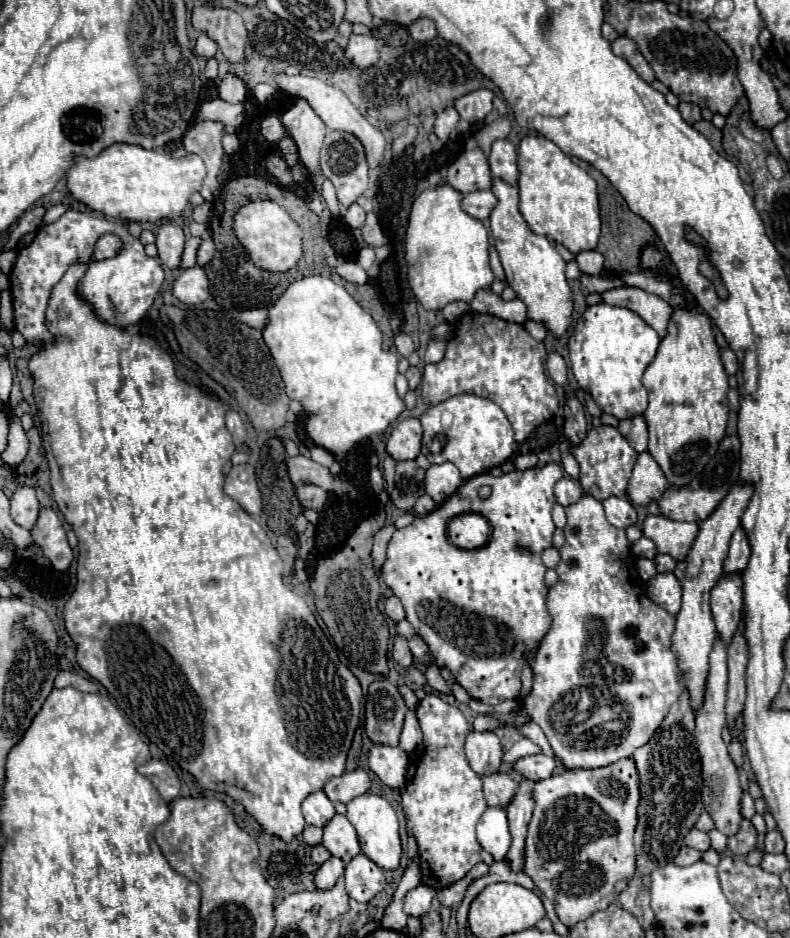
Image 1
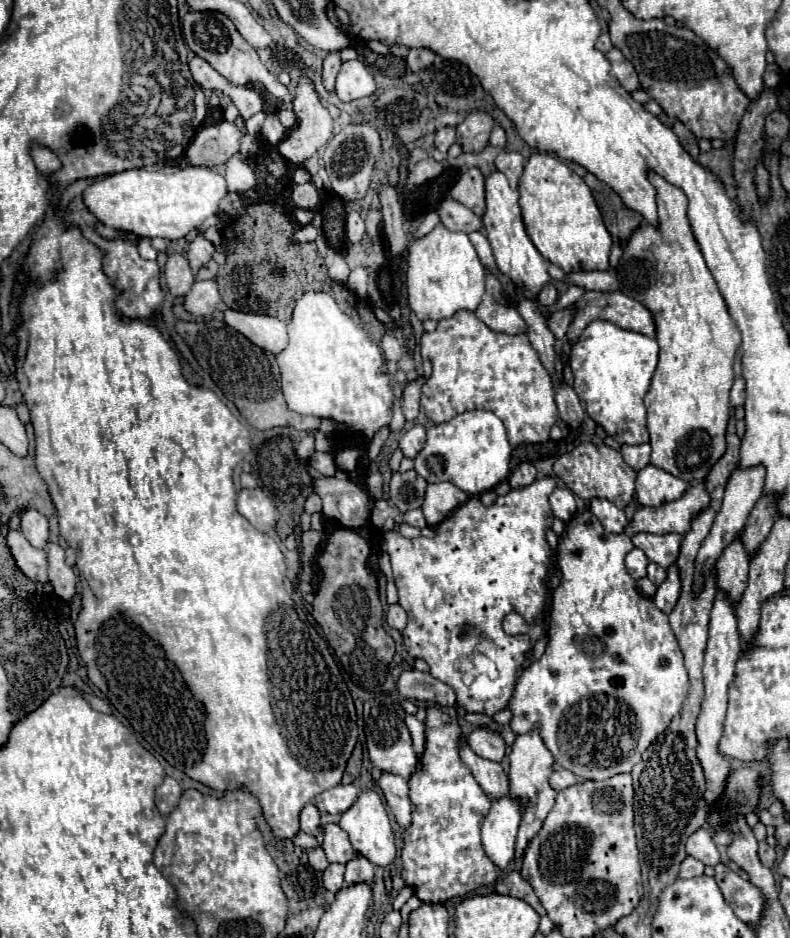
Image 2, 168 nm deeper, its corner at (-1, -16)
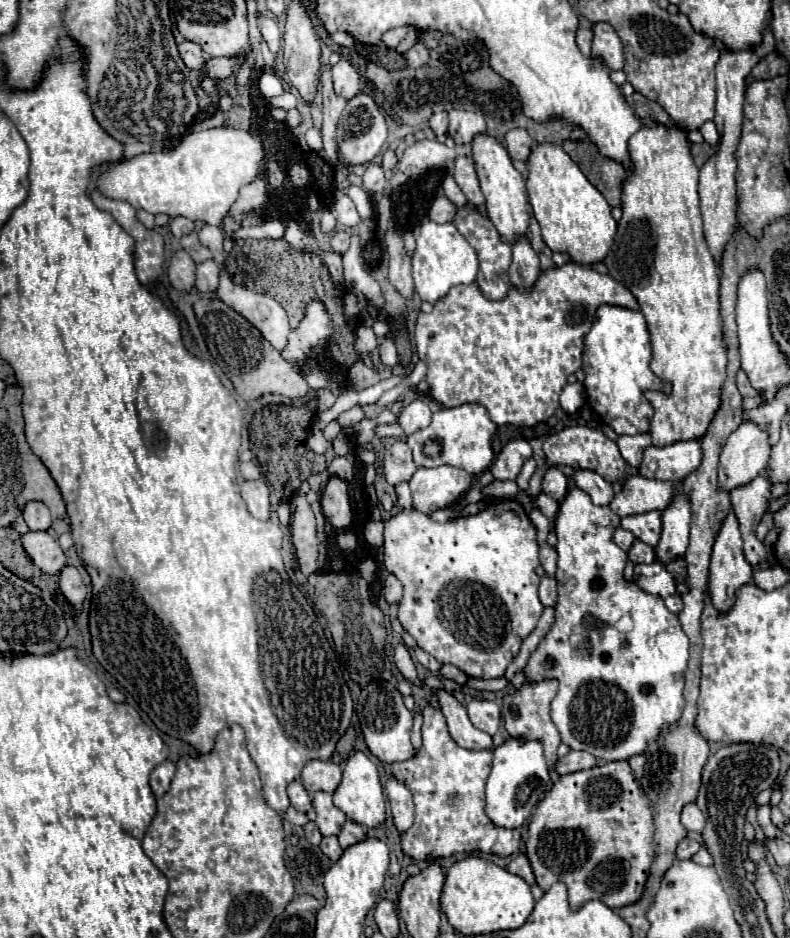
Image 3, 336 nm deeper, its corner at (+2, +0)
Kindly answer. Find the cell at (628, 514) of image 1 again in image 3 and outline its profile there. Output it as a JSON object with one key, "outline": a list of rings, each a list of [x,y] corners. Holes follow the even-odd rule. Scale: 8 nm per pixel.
{"outline":[[[576,470],[574,482],[578,488],[582,488],[596,506],[608,506],[614,498],[612,486],[596,472],[592,470]]]}

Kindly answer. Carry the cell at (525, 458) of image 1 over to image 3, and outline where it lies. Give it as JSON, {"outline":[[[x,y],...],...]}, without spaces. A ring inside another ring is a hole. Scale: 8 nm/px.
{"outline":[[[510,440],[492,464],[492,474],[496,480],[514,480],[522,464],[532,456],[532,448],[526,440]]]}

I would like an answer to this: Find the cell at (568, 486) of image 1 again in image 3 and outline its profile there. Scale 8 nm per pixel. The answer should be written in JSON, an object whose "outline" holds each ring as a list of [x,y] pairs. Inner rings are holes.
{"outline":[[[550,468],[542,480],[542,490],[556,502],[562,502],[568,492],[568,478],[558,468]]]}

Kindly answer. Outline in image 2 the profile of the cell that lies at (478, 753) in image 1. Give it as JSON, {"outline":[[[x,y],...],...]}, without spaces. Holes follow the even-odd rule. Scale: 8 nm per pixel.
{"outline":[[[487,726],[475,728],[467,736],[467,744],[471,746],[471,750],[475,754],[479,754],[481,758],[487,758],[487,760],[501,762],[501,758],[505,756],[505,740],[501,738],[501,734],[497,730],[487,728]]]}

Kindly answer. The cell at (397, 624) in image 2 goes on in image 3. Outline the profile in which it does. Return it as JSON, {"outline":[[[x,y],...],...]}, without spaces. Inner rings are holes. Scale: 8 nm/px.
{"outline":[[[390,574],[386,578],[384,592],[386,592],[386,602],[388,604],[398,604],[402,600],[402,584],[400,584],[400,580],[396,580],[396,576]]]}

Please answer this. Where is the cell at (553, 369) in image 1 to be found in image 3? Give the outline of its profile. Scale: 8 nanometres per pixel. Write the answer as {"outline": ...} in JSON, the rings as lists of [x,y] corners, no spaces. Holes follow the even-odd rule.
{"outline":[[[526,238],[516,240],[512,246],[512,264],[508,276],[518,290],[532,290],[540,276],[538,256]]]}

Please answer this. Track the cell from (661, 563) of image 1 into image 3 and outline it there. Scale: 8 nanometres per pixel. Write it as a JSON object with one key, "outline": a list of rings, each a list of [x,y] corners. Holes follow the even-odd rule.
{"outline":[[[636,540],[636,544],[632,546],[632,552],[628,552],[628,558],[636,564],[652,564],[656,562],[656,554],[654,554],[654,548]]]}

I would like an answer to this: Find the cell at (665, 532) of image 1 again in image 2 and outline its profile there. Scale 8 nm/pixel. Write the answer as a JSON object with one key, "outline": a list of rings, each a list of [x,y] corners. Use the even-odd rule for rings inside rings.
{"outline":[[[635,534],[633,538],[633,546],[641,548],[645,552],[645,556],[659,564],[661,568],[671,566],[677,556],[679,556],[679,548],[681,548],[681,536],[679,534],[663,534],[663,536],[655,536],[655,534]]]}

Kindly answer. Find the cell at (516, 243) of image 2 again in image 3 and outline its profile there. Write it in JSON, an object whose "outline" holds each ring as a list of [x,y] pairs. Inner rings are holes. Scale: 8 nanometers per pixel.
{"outline":[[[480,134],[472,142],[472,158],[476,162],[476,174],[480,180],[482,194],[486,198],[488,218],[492,220],[496,230],[500,232],[502,240],[506,244],[514,244],[518,238],[528,238],[530,214],[526,210],[528,208],[528,194],[526,194],[524,176],[512,166],[512,160],[510,160],[504,144],[500,144],[496,138],[492,138],[488,134]]]}

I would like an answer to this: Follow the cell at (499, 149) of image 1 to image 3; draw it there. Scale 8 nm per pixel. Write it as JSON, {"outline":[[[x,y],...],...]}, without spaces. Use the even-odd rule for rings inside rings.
{"outline":[[[514,128],[504,136],[504,140],[506,140],[506,148],[508,148],[508,154],[512,160],[520,160],[520,162],[528,160],[528,154],[530,154],[534,140],[528,136],[526,130]]]}

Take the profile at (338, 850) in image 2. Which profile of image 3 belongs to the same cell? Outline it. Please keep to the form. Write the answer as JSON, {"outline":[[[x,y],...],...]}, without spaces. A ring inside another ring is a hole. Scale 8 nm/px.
{"outline":[[[316,792],[312,804],[314,804],[316,816],[318,816],[316,824],[322,832],[322,836],[338,836],[340,828],[346,822],[346,814],[332,804],[332,794]]]}

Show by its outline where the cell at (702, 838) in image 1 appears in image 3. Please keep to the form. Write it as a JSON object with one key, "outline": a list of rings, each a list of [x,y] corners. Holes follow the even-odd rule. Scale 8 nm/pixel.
{"outline":[[[692,802],[692,804],[686,804],[684,810],[682,810],[682,824],[688,832],[698,832],[702,834],[704,826],[706,826],[706,818],[702,816],[702,812],[698,810],[698,806]]]}

